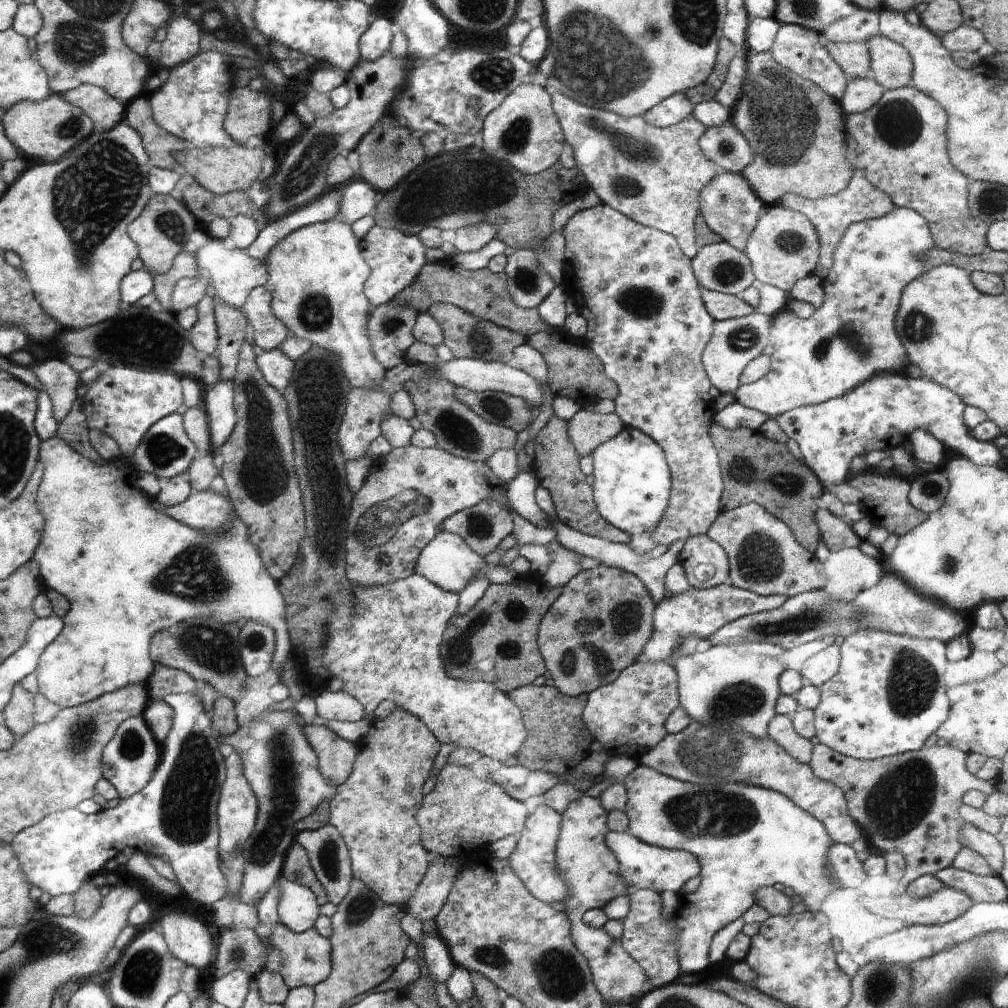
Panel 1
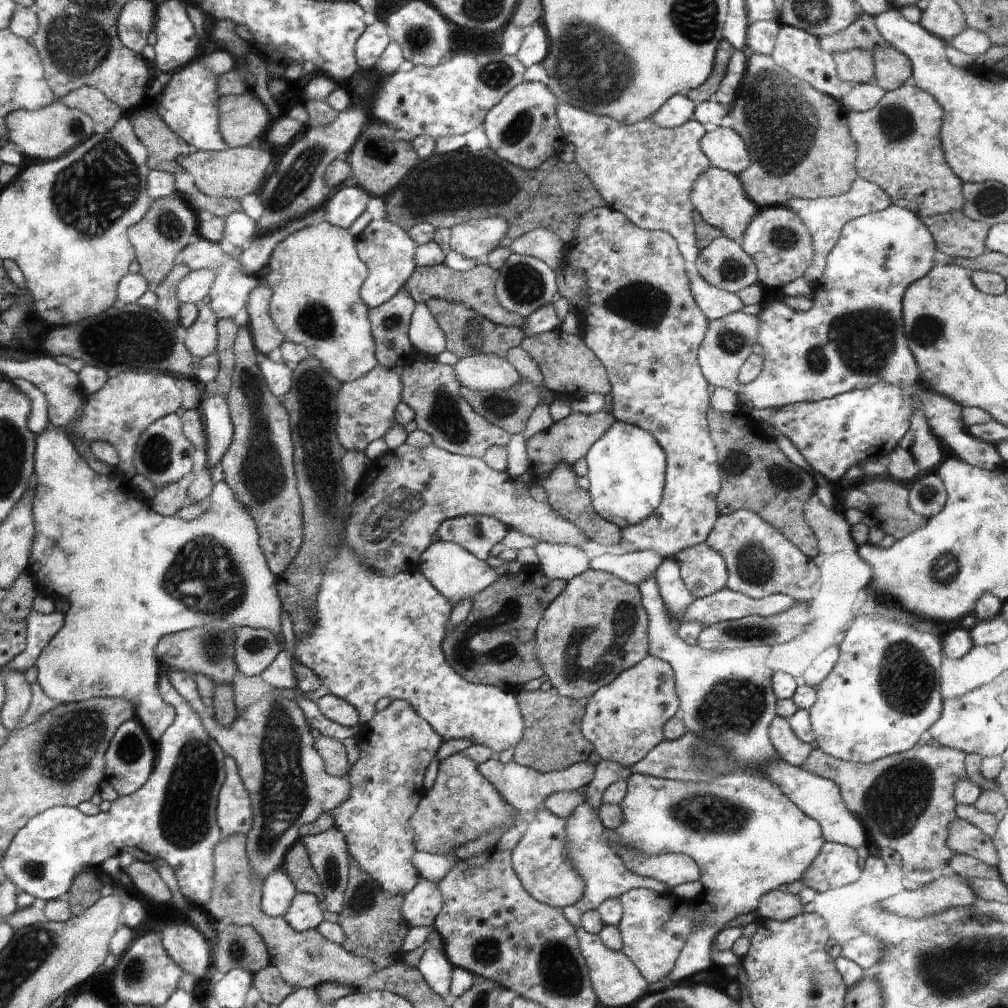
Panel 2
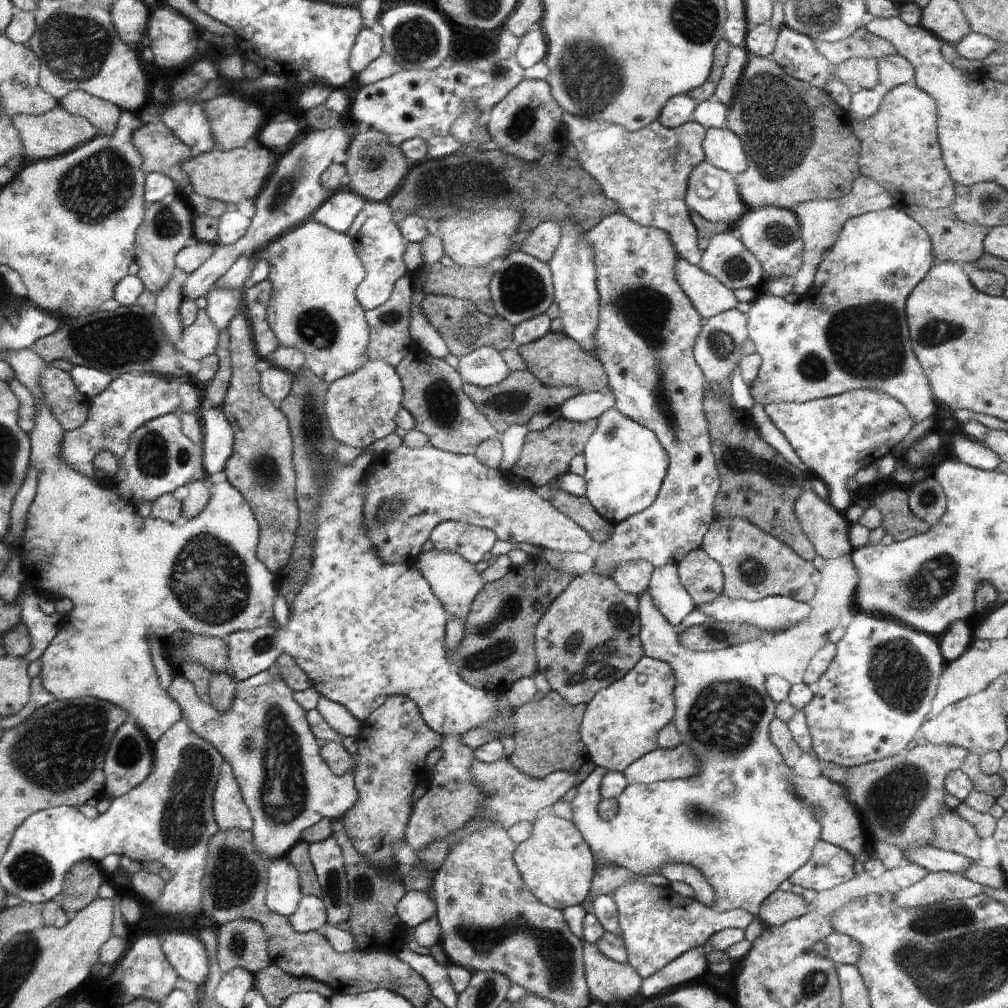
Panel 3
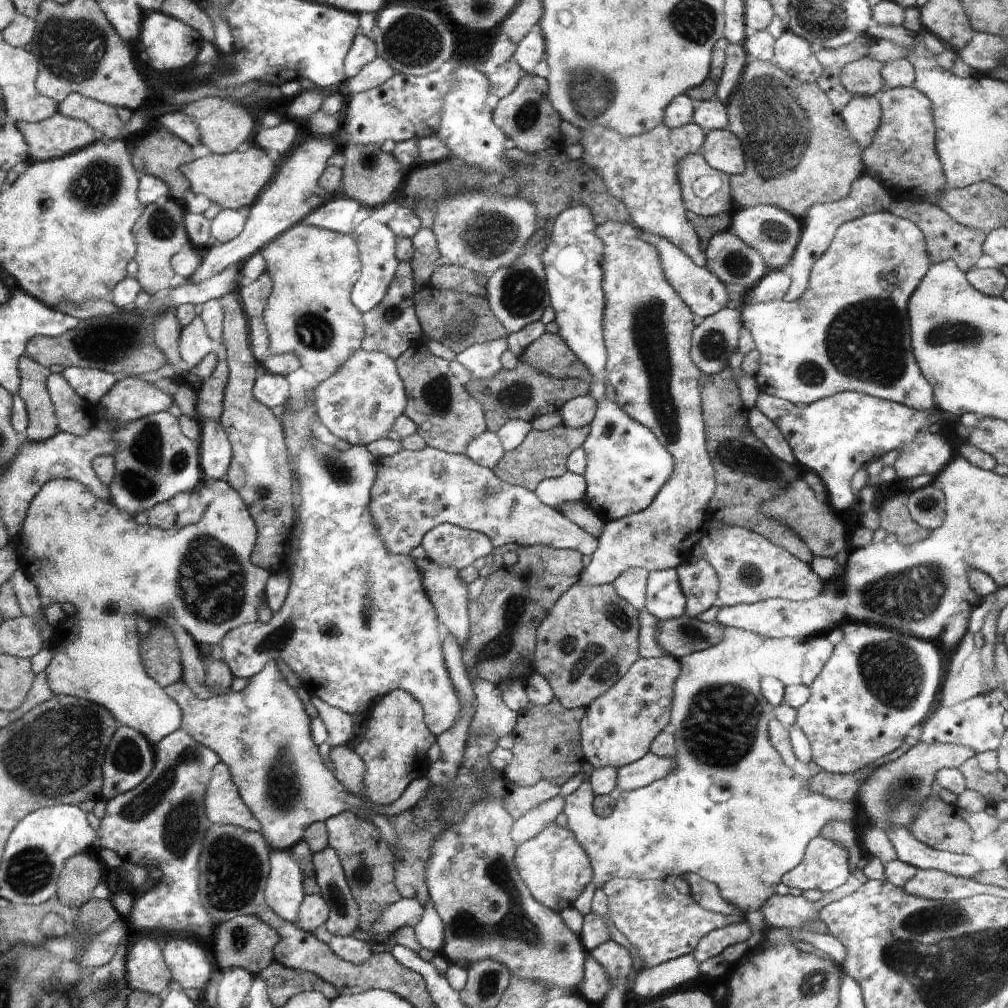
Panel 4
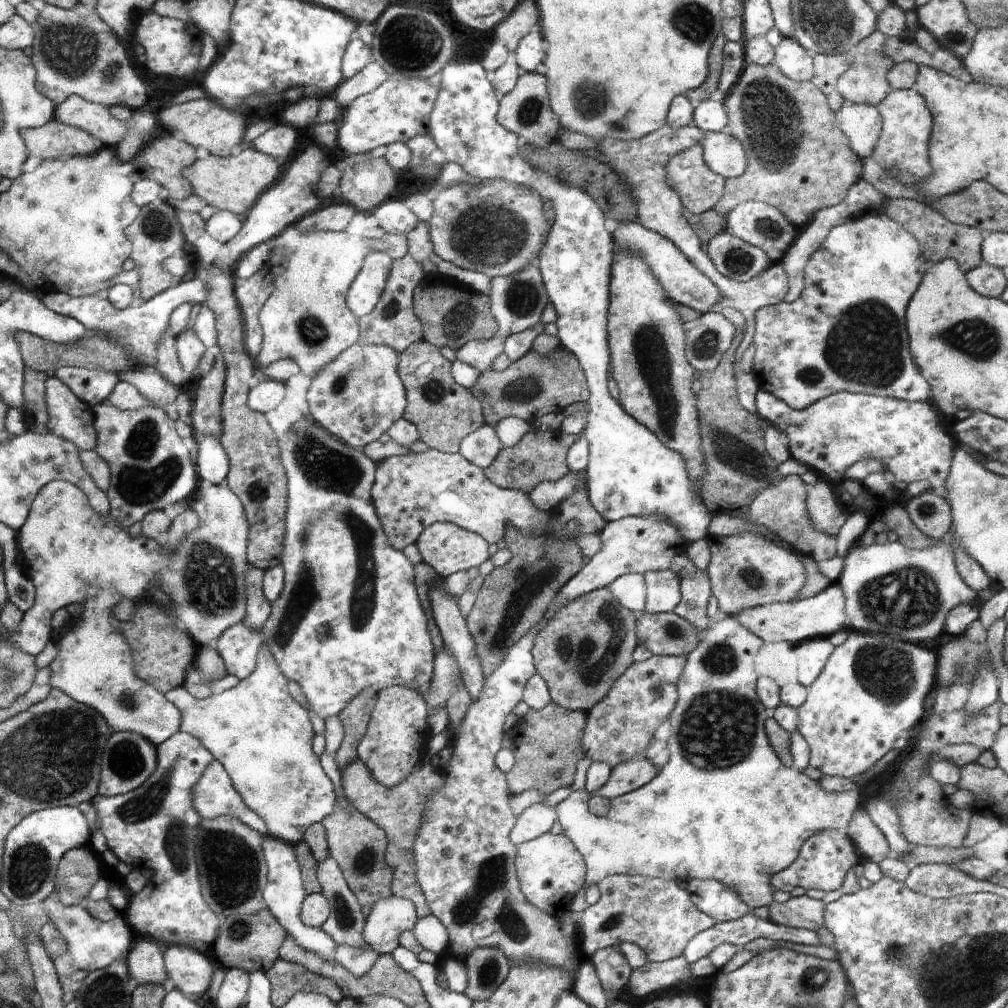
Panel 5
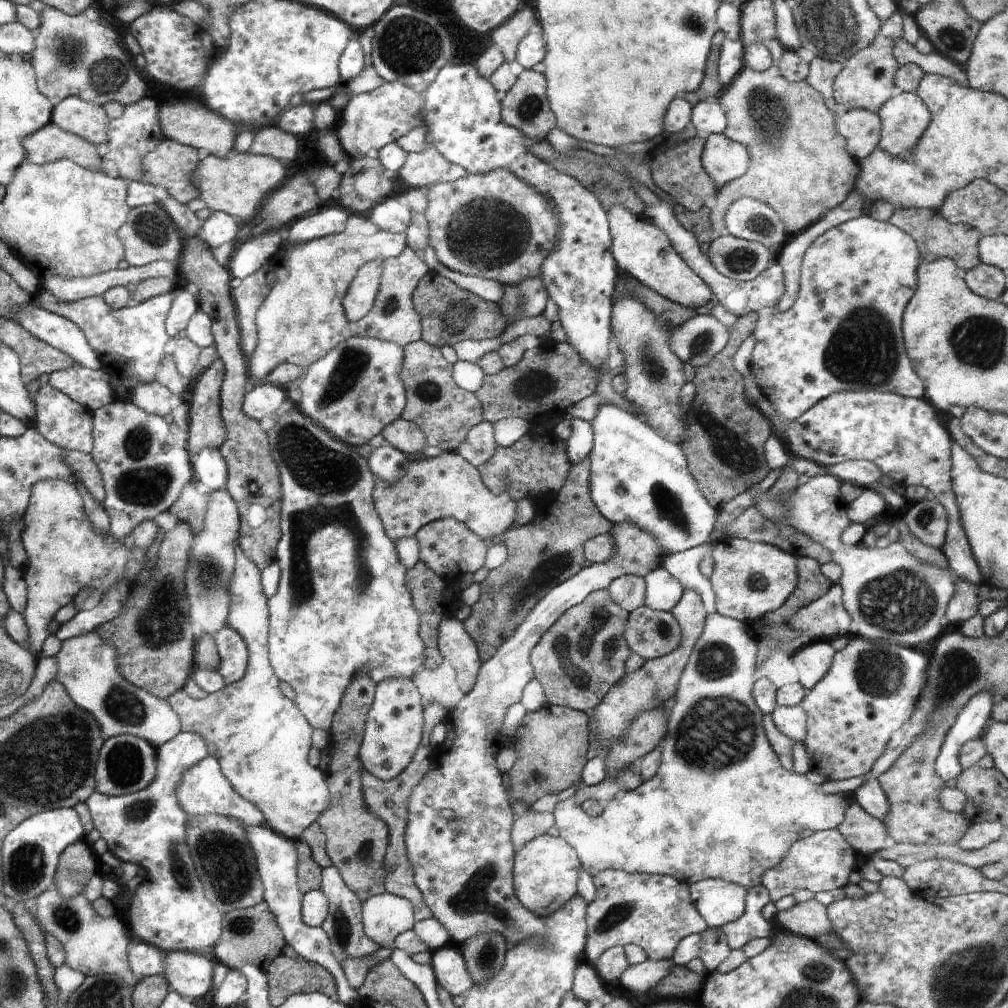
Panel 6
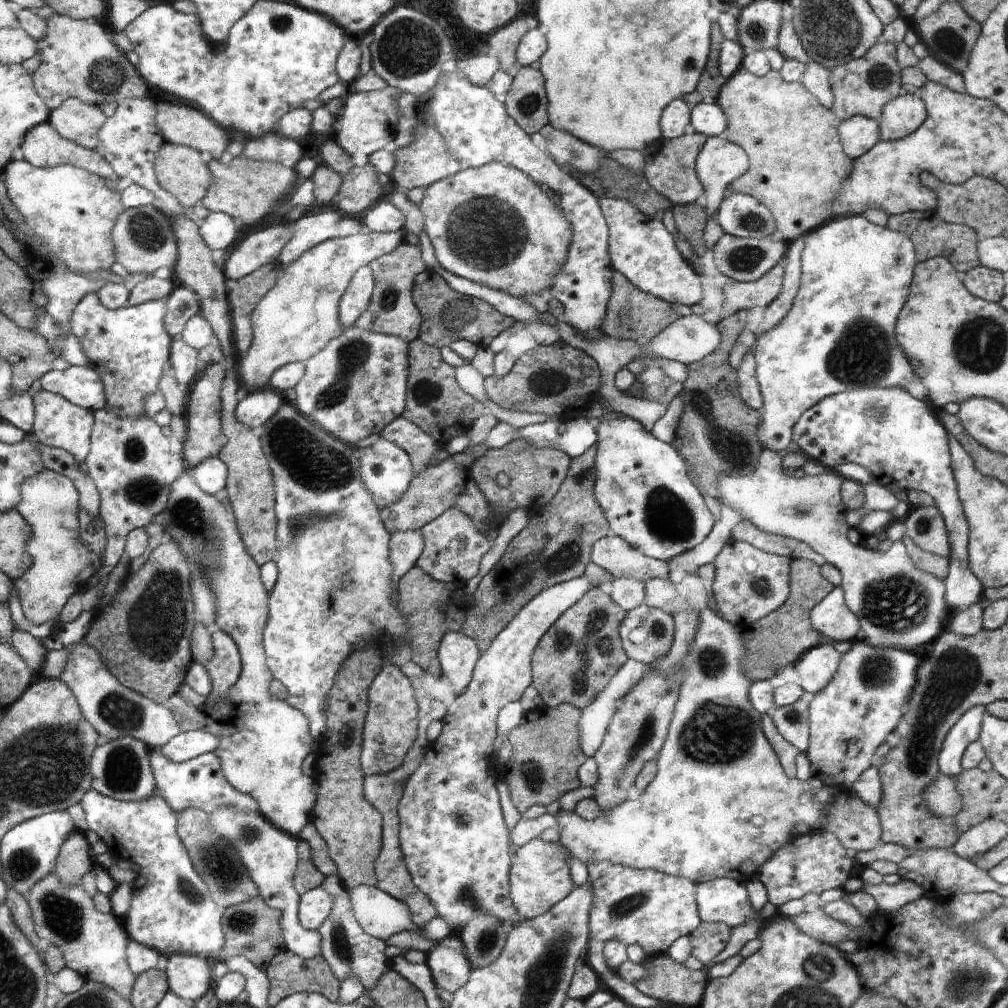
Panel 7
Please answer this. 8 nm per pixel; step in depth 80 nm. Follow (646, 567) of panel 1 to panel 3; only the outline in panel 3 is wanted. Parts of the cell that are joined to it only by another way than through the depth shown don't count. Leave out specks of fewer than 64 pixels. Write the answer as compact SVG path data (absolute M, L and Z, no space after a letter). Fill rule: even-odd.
M646 588L644 592L639 596L639 613L641 620L641 631L639 637L641 638L642 648L646 657L657 658L658 660L664 660L667 662L673 670L675 676L675 716L672 722L676 725L683 742L687 747L696 753L697 759L701 760L701 771L695 776L687 779L674 779L660 783L630 783L620 793L618 797L619 809L616 816L609 821L605 821L603 817L599 815L597 811L599 802L601 801L600 785L602 782L602 776L604 776L604 770L602 767L596 767L588 777L583 780L576 788L576 796L571 800L573 806L573 820L576 828L581 832L586 844L590 847L591 853L594 855L596 864L598 863L614 863L615 865L627 868L631 870L635 875L651 875L657 872L660 865L672 861L673 863L688 863L692 866L696 866L704 878L708 881L708 884L712 885L714 890L714 902L712 902L711 908L715 912L723 913L732 909L742 909L750 914L756 916L759 911L761 902L770 896L778 886L788 880L789 877L796 872L801 866L804 866L808 862L808 859L812 856L813 848L815 844L821 840L821 826L815 819L813 812L805 807L801 800L797 798L793 787L789 782L789 778L794 775L793 769L786 766L783 756L780 751L772 744L769 735L770 721L775 717L775 702L768 694L765 687L765 680L767 676L764 676L764 672L758 668L758 650L760 650L760 642L745 642L735 647L728 647L725 649L718 649L715 651L693 651L687 649L679 643L678 632L673 624L670 624L668 620L664 618L664 615L657 609L654 604L652 595ZM704 945L693 946L683 952L678 958L668 963L662 970L655 972L640 985L640 994L648 999L664 994L673 986L688 984L690 980L704 976L708 972L708 960Z

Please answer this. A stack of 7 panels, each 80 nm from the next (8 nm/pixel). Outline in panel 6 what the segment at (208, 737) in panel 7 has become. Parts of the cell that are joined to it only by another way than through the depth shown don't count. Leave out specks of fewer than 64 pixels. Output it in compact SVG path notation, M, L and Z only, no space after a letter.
M180 731L157 751L155 780L141 791L106 796L95 791L85 802L92 822L108 844L108 850L121 861L132 862L148 871L147 878L125 911L136 940L159 947L164 952L198 953L204 946L214 948L223 930L223 914L206 898L196 874L194 858L187 845L187 818L179 805L177 788L182 775L210 754L206 738L199 733Z

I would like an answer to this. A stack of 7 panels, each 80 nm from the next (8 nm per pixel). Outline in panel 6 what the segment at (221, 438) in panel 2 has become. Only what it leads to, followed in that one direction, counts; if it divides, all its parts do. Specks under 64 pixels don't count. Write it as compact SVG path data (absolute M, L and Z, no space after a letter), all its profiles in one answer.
M206 447L192 455L191 464L195 465L197 482L202 482L212 491L225 488L227 464L216 447Z

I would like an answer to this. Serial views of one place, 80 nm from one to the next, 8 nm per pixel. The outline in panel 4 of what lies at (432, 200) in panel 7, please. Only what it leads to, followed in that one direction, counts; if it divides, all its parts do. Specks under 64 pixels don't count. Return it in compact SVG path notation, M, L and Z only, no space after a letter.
M474 190L458 192L456 195L445 197L437 206L432 232L437 240L437 247L441 258L452 265L463 266L469 271L480 275L490 275L499 268L516 263L517 258L524 252L528 238L536 232L537 210L534 204L524 199L508 198L502 192L492 194L488 190Z

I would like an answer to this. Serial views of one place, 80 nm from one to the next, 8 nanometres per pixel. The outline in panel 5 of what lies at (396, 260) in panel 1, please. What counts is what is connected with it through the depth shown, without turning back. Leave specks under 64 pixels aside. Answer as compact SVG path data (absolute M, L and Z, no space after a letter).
M372 250L368 260L363 260L360 272L355 276L346 304L358 317L375 310L376 304L385 291L393 258L386 252Z

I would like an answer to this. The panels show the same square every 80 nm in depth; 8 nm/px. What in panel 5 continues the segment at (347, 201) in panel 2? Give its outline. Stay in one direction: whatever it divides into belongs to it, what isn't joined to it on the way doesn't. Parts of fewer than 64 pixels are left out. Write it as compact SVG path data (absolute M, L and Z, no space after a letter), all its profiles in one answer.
M350 203L332 204L303 216L294 225L301 231L345 231L355 212Z

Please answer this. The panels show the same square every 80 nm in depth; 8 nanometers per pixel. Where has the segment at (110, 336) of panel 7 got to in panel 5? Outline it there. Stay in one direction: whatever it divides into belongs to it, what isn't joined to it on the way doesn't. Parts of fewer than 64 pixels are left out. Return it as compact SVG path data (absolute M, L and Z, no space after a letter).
M194 278L192 280L182 280L177 286L169 287L159 295L153 296L138 307L117 309L115 305L104 296L104 294L88 295L85 297L71 297L64 293L54 295L46 294L45 296L42 296L40 300L55 313L61 313L62 315L79 320L80 324L83 324L88 330L103 332L105 335L110 335L113 339L118 339L119 343L123 344L123 347L126 347L137 359L141 360L141 366L136 366L136 368L142 368L155 366L158 359L159 340L163 338L166 326L169 326L170 324L170 316L175 312L176 307L180 306L182 303L202 305L207 302L208 295L209 288L207 287L207 282L204 279Z

